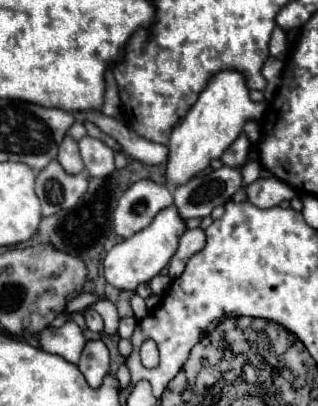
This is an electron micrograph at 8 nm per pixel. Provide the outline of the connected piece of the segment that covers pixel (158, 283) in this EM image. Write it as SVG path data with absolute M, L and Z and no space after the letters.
M157 275L155 279L151 279L149 287L151 287L151 291L153 291L153 293L163 295L163 293L167 291L167 285L169 285L169 283L171 283L171 279L169 279L167 275Z

